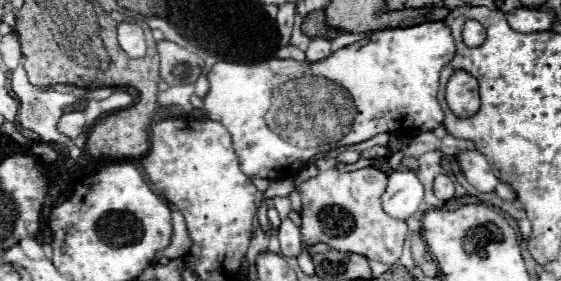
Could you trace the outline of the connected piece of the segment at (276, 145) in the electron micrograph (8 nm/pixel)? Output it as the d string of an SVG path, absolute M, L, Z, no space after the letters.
M436 21L436 23L422 23L416 27L406 27L406 29L382 29L382 31L374 31L370 33L366 39L360 39L344 49L338 49L336 53L332 53L330 57L326 57L324 61L318 63L298 63L294 59L267 59L262 63L230 63L230 61L220 60L208 73L208 81L210 81L210 91L206 93L204 101L204 109L208 113L208 117L212 121L220 121L232 135L232 147L236 151L238 163L240 163L240 171L244 171L244 175L248 177L264 177L264 179L288 179L288 177L296 177L296 173L316 155L316 153L326 153L330 149L336 147L346 147L346 145L354 145L360 141L366 141L378 133L384 131L398 131L400 127L412 127L418 133L422 131L434 131L436 127L442 125L444 121L444 111L436 99L438 93L438 79L440 79L440 71L446 63L450 63L450 59L454 57L456 49L454 49L454 39L450 29L446 27L444 21Z

